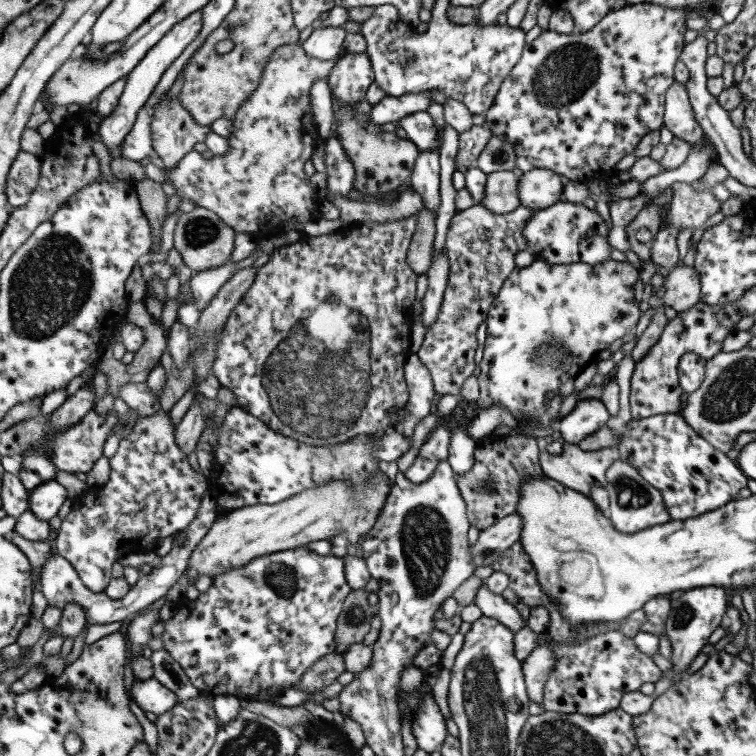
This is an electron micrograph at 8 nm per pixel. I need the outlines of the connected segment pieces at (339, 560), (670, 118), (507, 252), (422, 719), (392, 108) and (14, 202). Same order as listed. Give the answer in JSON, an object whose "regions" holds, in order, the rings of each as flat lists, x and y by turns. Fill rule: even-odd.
{"regions":[[[296,547,292,550,284,550,280,552,272,552,266,556,258,556,254,560,250,560,246,566,242,568,232,568,229,572,222,572,212,576,212,584,207,592,200,593,195,601,187,598,181,598,174,603,174,615,167,621,160,620,158,626,158,633,161,635,164,647,172,658,180,664,184,672,188,675,190,682,197,688,198,692,202,692,211,696,234,696,250,698,251,695,262,694,262,690,277,690,284,691,287,688,292,688,294,683,298,683,302,679,302,674,312,667,312,663,338,650,336,644,336,627,338,624,338,616,340,616,343,609,343,602,350,594,351,588,346,582,346,575,344,572,343,557,335,557,330,554,322,556,308,550,304,547]],[[674,81,666,89,663,125,674,137,690,144,692,149,701,147,706,148,708,152,716,152,716,147,696,120,686,85,682,82]],[[473,204,456,212,446,238,445,254,449,265,448,282,438,320,426,330,417,352,430,372,434,390,441,395,458,396,462,384,476,370,474,362,478,326,486,320,493,301,516,266,516,254,527,250,524,229,538,209,524,205,506,214,496,214,484,205]],[[433,695,422,696,422,705,412,722,412,734,418,748,429,755,439,751,447,740,445,718,442,716]],[[426,89,419,93,408,93,400,96,385,96,372,107,368,113,370,124,388,124,388,122,399,122,408,114,424,112,430,108,432,93,434,89]],[[24,150,18,152,6,178,6,195,12,208,24,206,29,201,32,191,40,181,41,166,40,155]]]}

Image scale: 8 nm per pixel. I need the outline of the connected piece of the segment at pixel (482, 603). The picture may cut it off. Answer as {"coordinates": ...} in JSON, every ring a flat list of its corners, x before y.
{"coordinates":[[482,584,480,590,476,592,474,604,480,608,484,616,498,620,513,633,520,632,522,628,527,626,527,621,522,619,520,611,502,595,490,592,486,584]]}

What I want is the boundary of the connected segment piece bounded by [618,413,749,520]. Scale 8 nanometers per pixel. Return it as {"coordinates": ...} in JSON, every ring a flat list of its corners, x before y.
{"coordinates":[[680,413,630,420,620,433,620,459,638,469,642,478,662,493,670,518,674,520,721,508,739,498,740,489,748,486,749,478,736,461,694,432]]}

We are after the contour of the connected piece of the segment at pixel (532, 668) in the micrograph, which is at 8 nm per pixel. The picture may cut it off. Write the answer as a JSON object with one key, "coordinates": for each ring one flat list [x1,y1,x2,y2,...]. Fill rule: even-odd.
{"coordinates":[[549,645,536,647,528,658,522,662,522,673,527,690,528,698,542,706,544,684,550,678,552,668,556,666,554,651]]}

